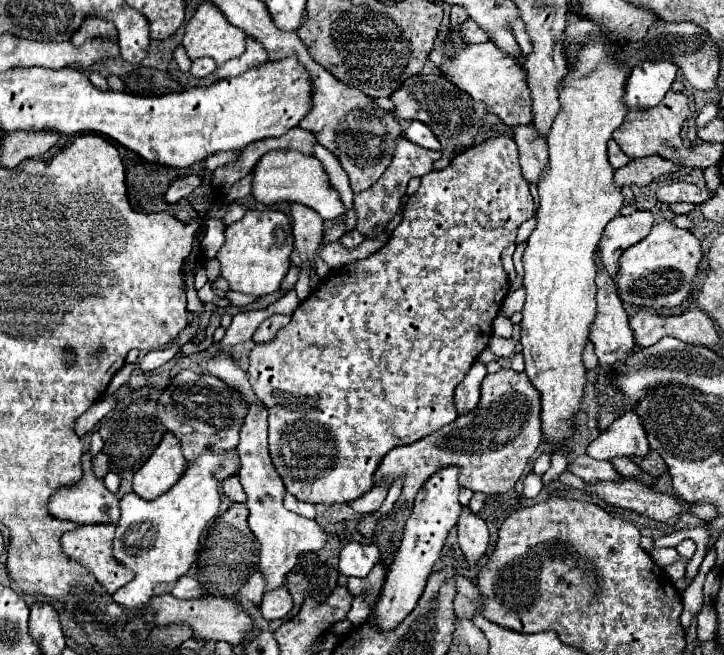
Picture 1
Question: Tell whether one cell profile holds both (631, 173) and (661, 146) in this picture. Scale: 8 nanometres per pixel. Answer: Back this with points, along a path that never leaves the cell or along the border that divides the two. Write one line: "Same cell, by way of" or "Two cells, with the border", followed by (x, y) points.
Two cells, with the border (631, 161), (656, 155), (660, 156), (660, 158), (671, 160), (672, 162), (674, 162), (674, 164), (680, 165), (683, 169)

